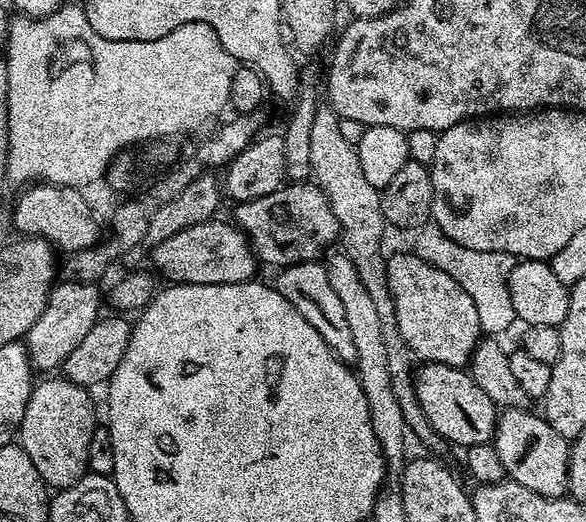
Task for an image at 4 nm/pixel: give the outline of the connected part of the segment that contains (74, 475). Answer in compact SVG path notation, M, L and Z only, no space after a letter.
M46 377L35 382L24 421L18 426L17 442L32 457L47 488L61 489L76 485L88 471L88 444L96 426L94 399L89 390L65 377Z

